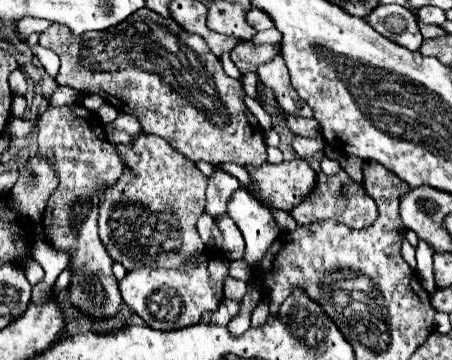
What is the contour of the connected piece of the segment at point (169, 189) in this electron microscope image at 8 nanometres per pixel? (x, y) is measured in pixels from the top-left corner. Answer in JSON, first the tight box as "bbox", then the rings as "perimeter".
{"bbox":[98,134,206,272],"perimeter":[[[140,134],[138,140],[130,144],[114,144],[124,172],[112,188],[104,188],[98,192],[100,198],[100,240],[104,242],[108,254],[114,262],[120,262],[128,272],[138,266],[152,268],[176,268],[182,260],[202,252],[204,242],[196,230],[198,218],[204,214],[204,190],[206,176],[194,166],[192,160],[176,152],[166,140],[152,134]]]}

